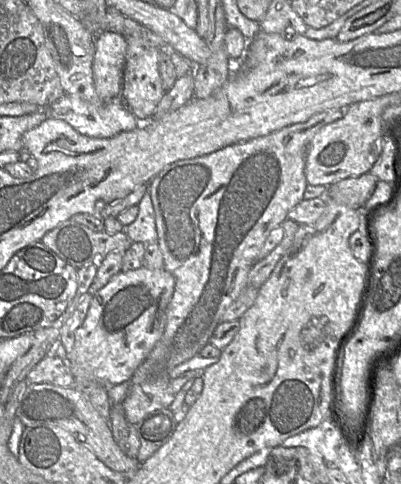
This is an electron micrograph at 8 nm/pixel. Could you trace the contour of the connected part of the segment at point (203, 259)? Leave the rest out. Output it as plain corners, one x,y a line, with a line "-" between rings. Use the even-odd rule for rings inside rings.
325,110
304,123
287,126
266,136
226,146
208,155
179,160
166,166
148,184
155,212
157,243
163,253
164,269
175,278
175,289
166,309
162,337
129,380
129,391
122,401
125,417
133,425
149,413
168,408
175,395
170,391
170,372
199,354
221,323
228,307
248,286
248,276
265,240
288,213
304,200
308,185
305,176
307,147
325,125
341,119
344,110

